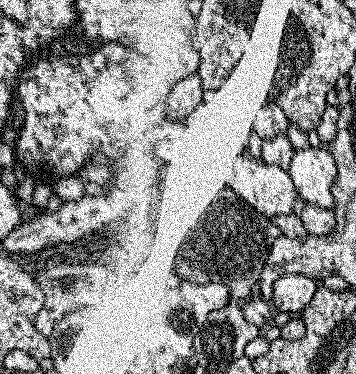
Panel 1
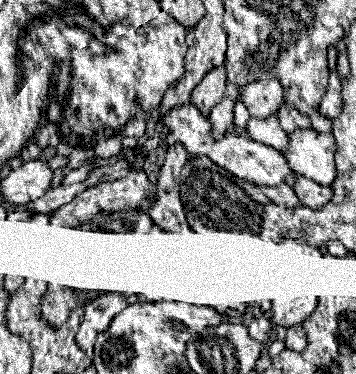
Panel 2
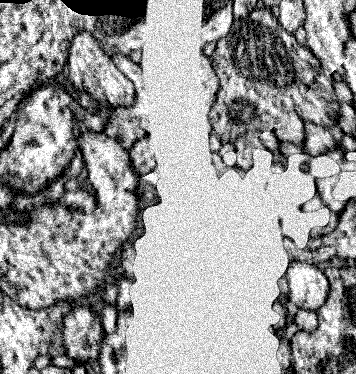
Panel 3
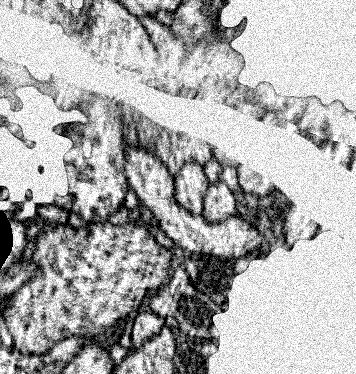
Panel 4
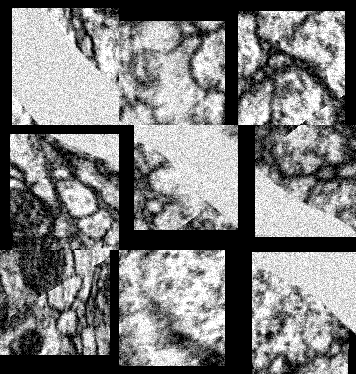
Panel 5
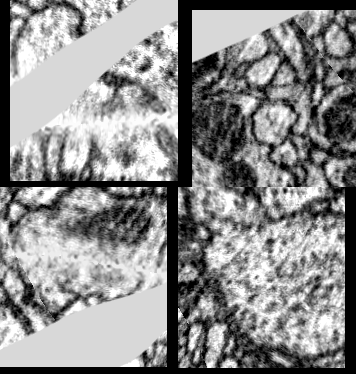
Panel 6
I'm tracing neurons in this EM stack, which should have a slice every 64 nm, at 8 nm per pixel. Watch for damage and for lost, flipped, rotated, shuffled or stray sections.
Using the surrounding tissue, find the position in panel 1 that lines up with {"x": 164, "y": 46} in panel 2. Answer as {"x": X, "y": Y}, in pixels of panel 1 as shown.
{"x": 123, "y": 87}

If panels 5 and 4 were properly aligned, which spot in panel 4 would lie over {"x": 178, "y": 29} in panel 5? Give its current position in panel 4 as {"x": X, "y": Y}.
{"x": 167, "y": 21}

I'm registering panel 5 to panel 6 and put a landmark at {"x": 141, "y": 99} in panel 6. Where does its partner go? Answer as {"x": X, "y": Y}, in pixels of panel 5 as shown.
{"x": 293, "y": 67}

